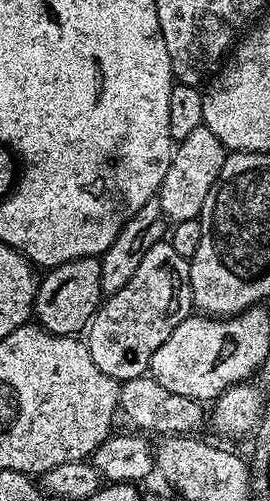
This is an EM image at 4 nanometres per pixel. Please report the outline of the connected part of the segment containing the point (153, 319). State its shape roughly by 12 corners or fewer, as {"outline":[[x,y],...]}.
{"outline":[[152,245],[84,342],[119,381],[191,315],[190,261]]}

